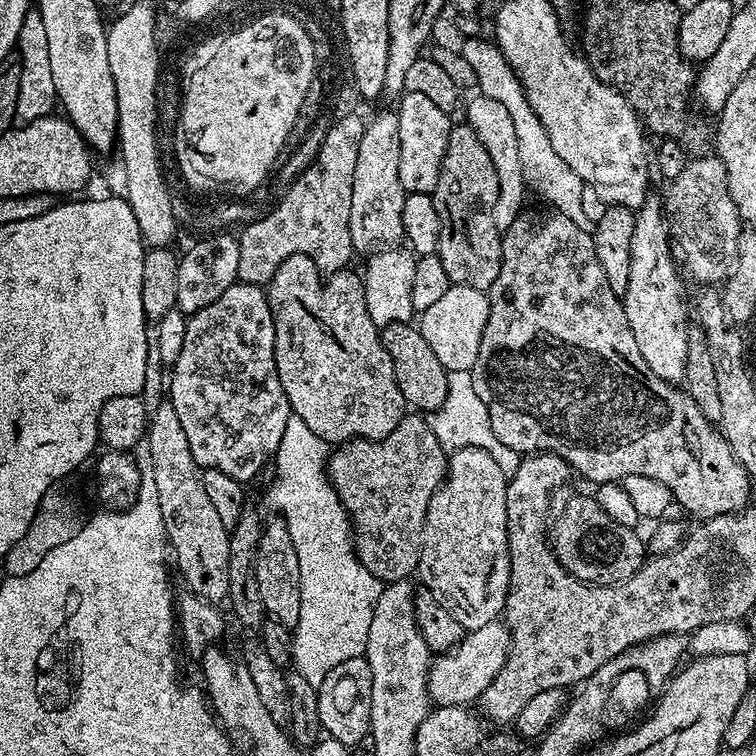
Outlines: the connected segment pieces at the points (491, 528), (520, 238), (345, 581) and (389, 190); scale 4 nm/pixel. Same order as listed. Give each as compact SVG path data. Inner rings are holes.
M480 448L458 449L448 456L448 471L443 484L437 488L436 493L430 498L430 506L426 510L426 522L424 523L424 548L420 551L420 566L418 576L424 579L423 584L427 591L436 593L443 603L452 609L454 618L465 630L475 630L493 623L503 613L504 603L508 597L508 587L510 586L510 554L508 553L508 515L506 514L506 490L508 480L504 476L498 464L486 450Z
M525 210L521 212L520 217L518 217L514 222L514 226L510 226L506 231L504 231L504 233L502 233L502 239L500 241L500 269L498 270L498 278L494 278L494 286L487 291L488 301L490 302L490 318L486 318L486 330L482 334L482 346L478 346L478 358L472 367L471 376L474 390L477 391L478 397L480 397L482 402L485 403L486 410L489 411L490 426L493 428L493 434L496 436L498 442L500 442L502 446L509 447L510 450L514 450L521 454L536 452L535 454L551 454L553 457L562 458L569 469L577 468L577 470L580 471L586 479L593 480L593 485L596 486L601 484L611 484L613 482L623 482L630 476L645 476L651 480L657 480L668 487L669 493L674 494L675 503L677 500L677 502L680 503L686 511L693 512L693 514L700 520L709 520L709 522L712 522L719 517L739 513L741 509L749 503L750 497L748 497L748 488L750 488L750 482L745 475L743 467L737 463L736 458L731 452L730 446L716 428L709 423L708 419L701 414L698 406L688 395L687 391L667 384L664 380L660 380L657 376L652 375L652 373L648 371L646 362L642 362L642 354L638 354L638 342L634 342L634 334L626 322L624 307L616 293L610 290L608 279L602 270L602 266L598 262L598 254L596 253L596 247L592 241L592 232L589 231L587 227L584 227L587 230L584 228L578 228L578 224L573 219L564 217L560 212L555 210L547 211L548 212L531 212L531 210Z
M292 416L286 422L286 434L282 434L282 442L278 446L274 457L274 465L276 464L277 480L272 484L272 504L277 508L277 513L282 514L283 519L287 520L288 528L291 530L291 537L294 538L294 546L298 550L298 566L300 567L300 592L312 592L312 648L298 648L298 658L300 658L300 672L304 676L312 676L317 672L317 677L323 678L326 674L330 674L328 664L338 666L336 656L344 656L348 660L363 653L364 644L368 640L370 634L370 622L372 621L372 608L376 604L377 598L380 597L380 589L382 581L374 578L374 574L370 574L370 570L366 570L366 566L362 566L362 562L356 557L356 549L354 547L354 533L352 530L352 521L348 518L348 511L342 506L342 502L338 498L338 494L332 488L332 483L328 481L328 457L330 455L329 445L318 438L318 434L314 434L314 430L310 430L310 426L306 426L306 422L302 422L302 418ZM320 616L328 616L328 632L320 632Z
M395 111L380 112L372 121L369 119L365 123L362 142L358 142L358 158L350 194L350 238L357 253L371 253L381 246L399 241L404 235L401 216L406 193L398 182L397 126Z

